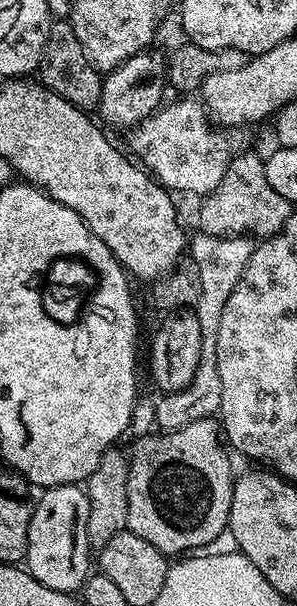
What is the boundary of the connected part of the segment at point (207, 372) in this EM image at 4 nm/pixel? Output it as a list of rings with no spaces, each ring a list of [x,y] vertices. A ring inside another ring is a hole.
[[[202,232],[196,235],[189,242],[189,258],[197,264],[197,272],[201,272],[201,296],[197,296],[193,307],[197,324],[201,324],[201,360],[197,364],[193,380],[184,390],[164,393],[163,399],[156,404],[155,422],[160,431],[185,428],[185,424],[218,415],[221,404],[221,375],[217,373],[217,328],[221,324],[221,311],[229,301],[233,288],[237,288],[253,249],[252,239],[247,236],[218,238]]]

